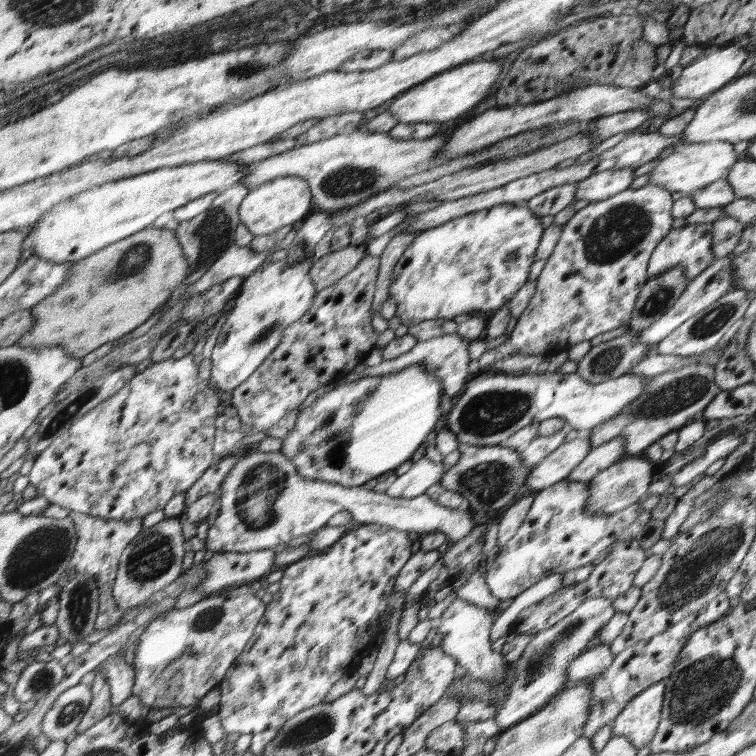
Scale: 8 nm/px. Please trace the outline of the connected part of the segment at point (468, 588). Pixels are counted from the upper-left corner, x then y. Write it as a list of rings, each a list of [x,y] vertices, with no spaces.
[[[480,568],[464,582],[464,585],[462,585],[455,595],[458,598],[474,603],[474,605],[488,609],[494,618],[502,612],[498,607],[499,599],[492,596],[492,593],[488,590],[484,572]]]

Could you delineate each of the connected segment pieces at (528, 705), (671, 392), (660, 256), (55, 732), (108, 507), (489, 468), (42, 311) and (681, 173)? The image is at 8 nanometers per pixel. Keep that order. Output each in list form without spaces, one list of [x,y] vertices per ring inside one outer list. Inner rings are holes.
[[[603,596],[587,598],[563,620],[534,634],[518,661],[514,663],[517,671],[516,681],[511,686],[501,710],[494,717],[500,732],[511,729],[512,726],[519,725],[520,721],[539,713],[557,693],[566,689],[567,667],[584,653],[588,642],[598,638],[604,625],[617,613],[614,612],[615,608],[612,608],[612,601]]]
[[[698,363],[650,377],[644,386],[644,393],[636,401],[623,408],[618,416],[590,430],[592,448],[607,444],[616,437],[624,437],[624,454],[638,454],[658,438],[666,437],[668,432],[678,431],[678,428],[696,420],[696,416],[701,416],[704,409],[715,400],[718,392],[722,390],[714,382],[714,368],[708,363]]]
[[[702,223],[698,225],[688,225],[678,229],[673,229],[662,241],[658,248],[651,255],[650,265],[647,267],[649,279],[659,277],[673,269],[681,269],[688,281],[694,280],[700,273],[704,272],[717,258],[713,254],[712,243],[713,224]]]
[[[80,684],[60,696],[54,707],[46,714],[43,732],[51,741],[70,738],[84,721],[85,715],[95,701],[93,686]]]
[[[192,354],[180,359],[171,357],[148,366],[118,394],[76,421],[66,434],[59,435],[50,448],[35,459],[28,475],[30,484],[38,487],[39,497],[108,520],[132,520],[163,510],[176,494],[186,493],[214,460],[214,420],[220,406],[210,380],[198,378],[194,358]]]
[[[459,443],[461,456],[458,462],[444,474],[440,484],[446,489],[459,492],[469,500],[469,509],[477,515],[486,515],[490,510],[500,510],[506,502],[513,502],[522,495],[522,486],[531,476],[534,467],[522,465],[518,449],[502,444],[477,447],[468,443]]]
[[[150,226],[76,263],[66,284],[32,308],[36,326],[18,346],[66,346],[70,355],[83,359],[104,344],[146,324],[152,314],[168,301],[172,292],[184,283],[189,273],[189,261],[175,232]]]
[[[726,141],[678,146],[672,154],[658,161],[656,166],[648,172],[650,180],[648,184],[667,187],[667,190],[671,193],[692,194],[726,177],[734,168],[736,162],[743,157],[745,156],[734,151],[733,143]]]

